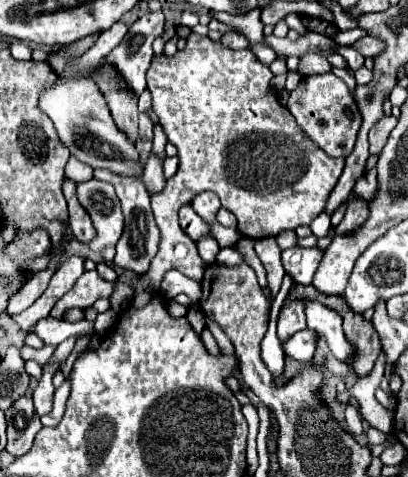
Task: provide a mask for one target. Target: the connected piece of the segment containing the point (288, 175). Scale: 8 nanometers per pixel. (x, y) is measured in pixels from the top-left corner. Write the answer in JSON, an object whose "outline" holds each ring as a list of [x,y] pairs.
{"outline":[[[196,33],[188,37],[184,51],[178,51],[174,57],[156,55],[152,59],[146,75],[148,89],[152,93],[152,109],[156,111],[168,141],[178,149],[180,167],[176,175],[166,181],[166,191],[152,197],[152,211],[162,239],[150,271],[136,285],[132,305],[142,307],[142,303],[146,303],[146,299],[150,299],[150,295],[158,291],[160,281],[168,269],[186,271],[191,279],[202,281],[206,265],[198,253],[196,243],[181,229],[178,217],[178,209],[190,203],[202,191],[214,191],[220,197],[222,207],[236,215],[238,231],[250,239],[264,239],[252,235],[276,237],[286,229],[310,225],[324,211],[328,195],[342,173],[344,159],[326,155],[318,145],[306,139],[294,117],[286,109],[282,109],[278,97],[270,93],[272,77],[274,75],[270,67],[260,63],[254,51],[234,51],[224,47],[220,41],[212,41],[210,37]]]}

